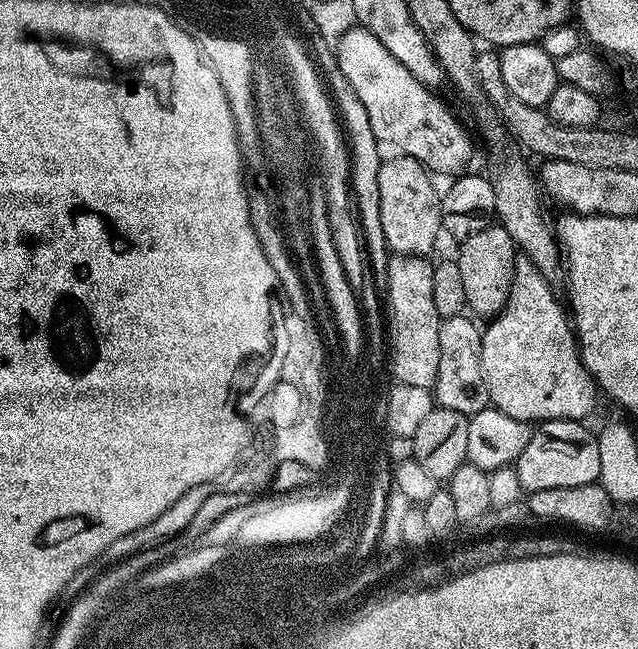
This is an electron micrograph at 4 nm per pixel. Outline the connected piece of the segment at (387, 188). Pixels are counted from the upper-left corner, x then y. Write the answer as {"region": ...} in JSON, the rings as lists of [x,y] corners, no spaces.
{"region":[[[393,155],[393,160],[385,159],[378,174],[378,190],[380,191],[380,213],[382,214],[382,234],[386,234],[386,242],[393,253],[400,258],[424,258],[442,236],[442,217],[440,214],[441,193],[432,185],[433,177],[423,164],[419,164],[413,156]]]}

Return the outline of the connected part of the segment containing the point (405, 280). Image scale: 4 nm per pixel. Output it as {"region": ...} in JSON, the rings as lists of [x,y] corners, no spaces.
{"region":[[[392,262],[388,266],[388,316],[392,319],[392,372],[395,383],[435,389],[438,374],[438,330],[442,317],[434,307],[433,265],[428,262]]]}

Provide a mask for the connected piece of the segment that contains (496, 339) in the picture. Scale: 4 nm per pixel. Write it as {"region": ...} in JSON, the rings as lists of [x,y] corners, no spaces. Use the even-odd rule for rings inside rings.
{"region":[[[523,254],[517,255],[510,294],[506,298],[504,307],[487,321],[488,328],[486,324],[480,338],[482,378],[486,382],[491,407],[497,408],[510,418],[527,422],[545,420],[584,422],[587,421],[587,416],[591,414],[592,407],[596,404],[596,396],[598,397],[596,381],[580,360],[580,350],[569,313],[561,301],[561,305],[556,301],[556,296],[548,284],[551,284],[549,277],[540,273],[534,262]]]}

